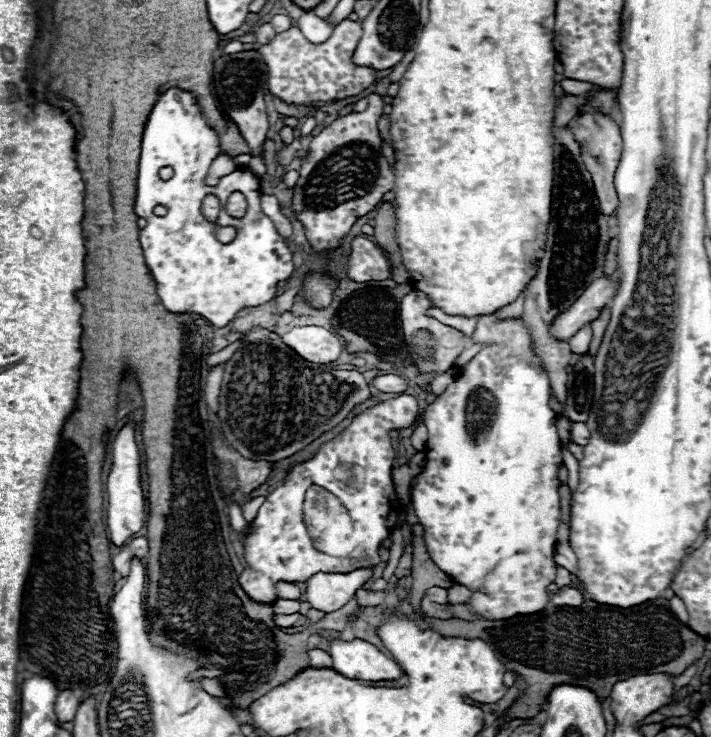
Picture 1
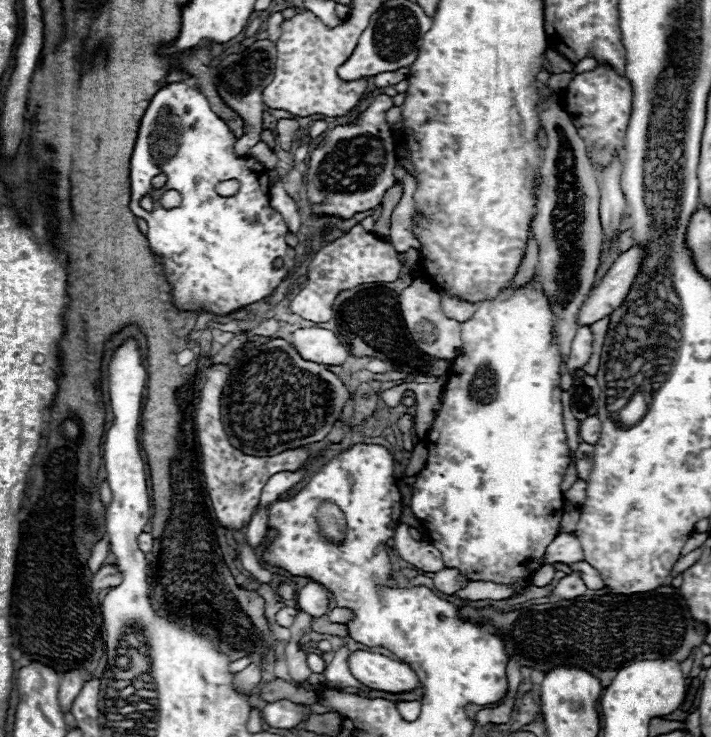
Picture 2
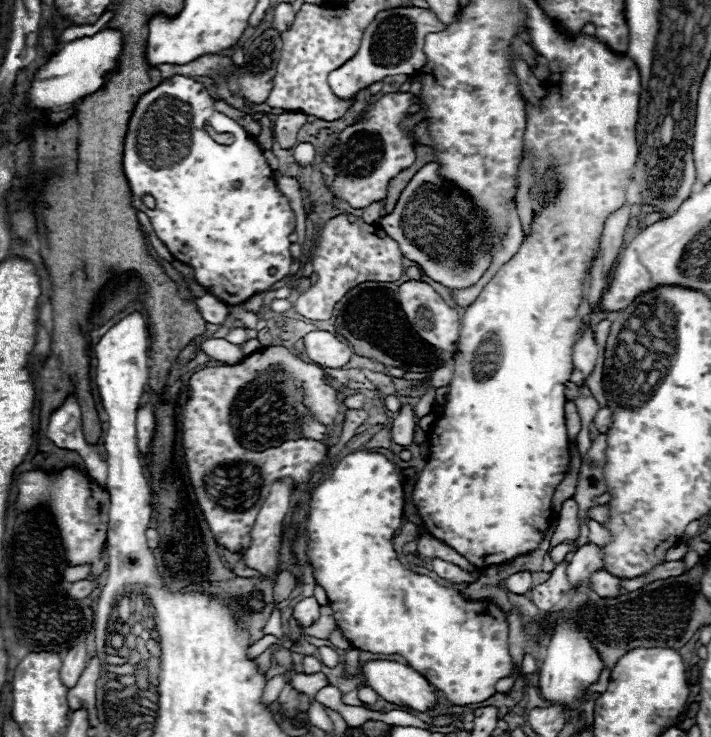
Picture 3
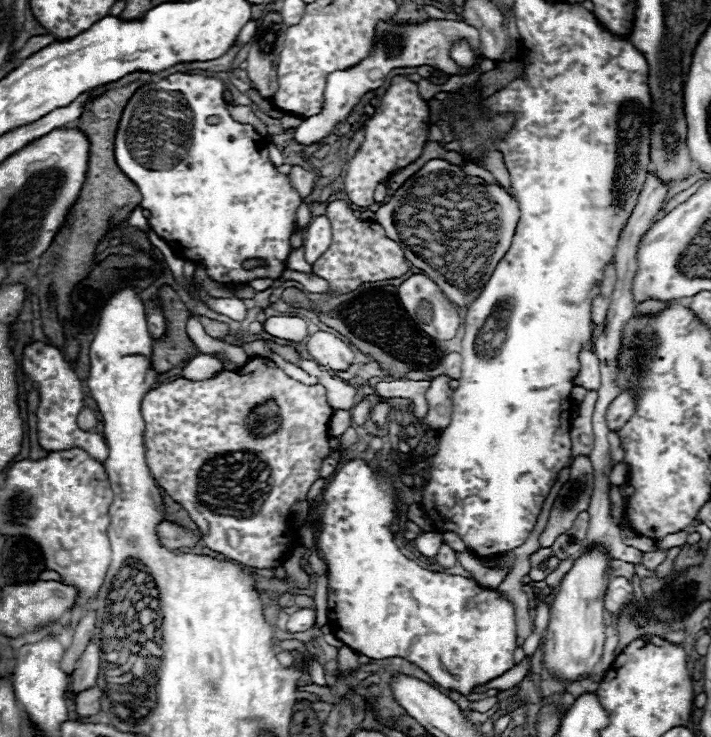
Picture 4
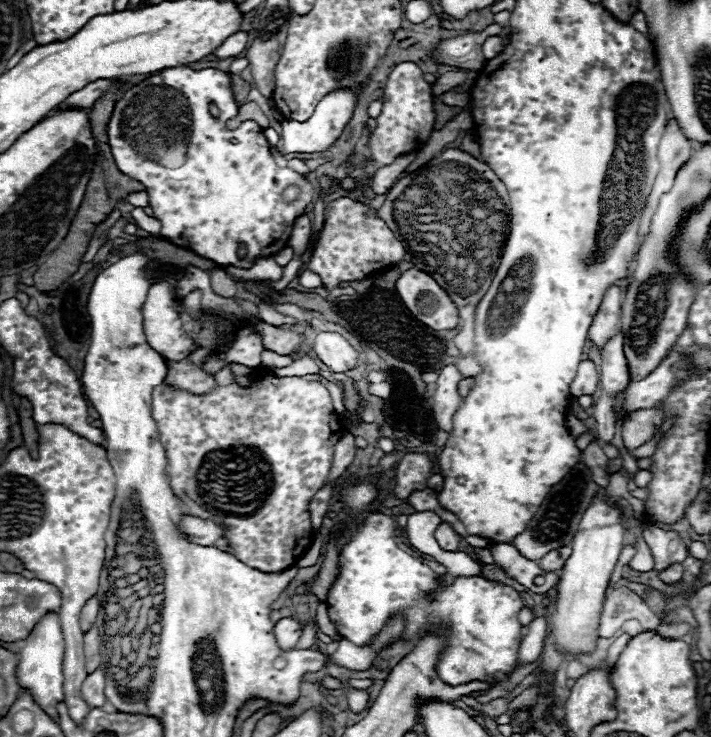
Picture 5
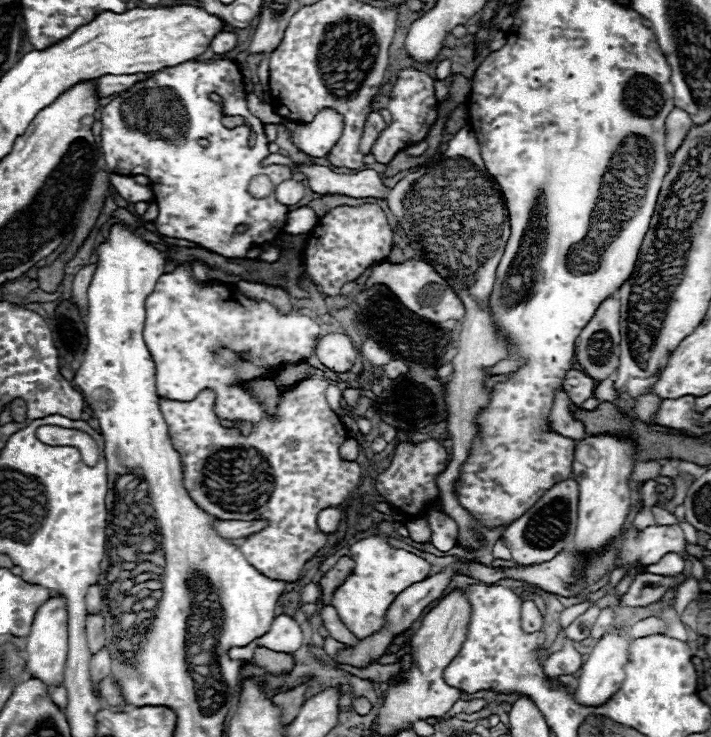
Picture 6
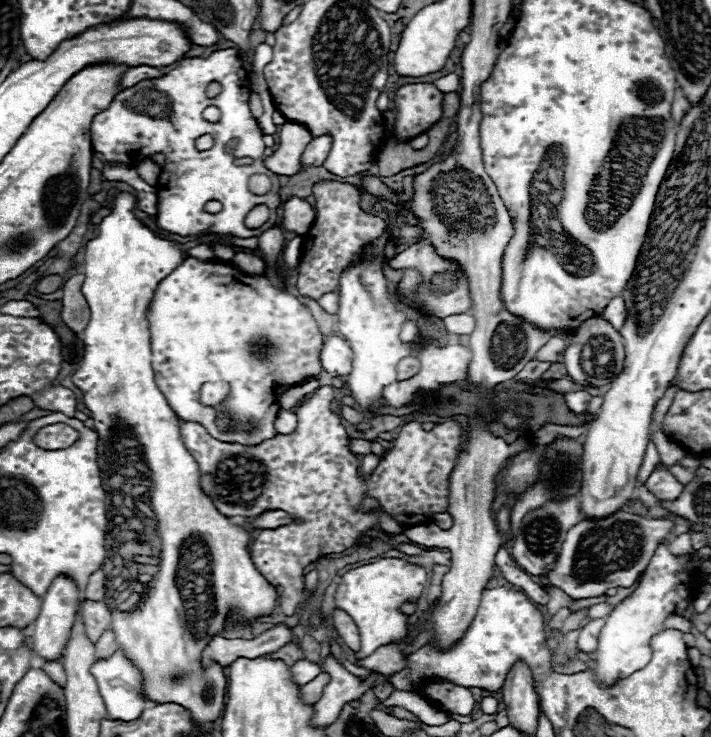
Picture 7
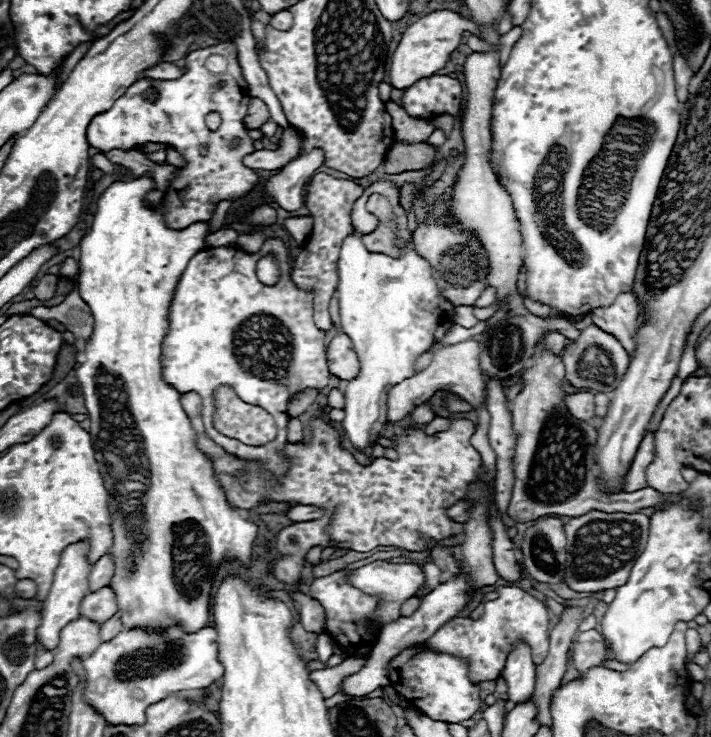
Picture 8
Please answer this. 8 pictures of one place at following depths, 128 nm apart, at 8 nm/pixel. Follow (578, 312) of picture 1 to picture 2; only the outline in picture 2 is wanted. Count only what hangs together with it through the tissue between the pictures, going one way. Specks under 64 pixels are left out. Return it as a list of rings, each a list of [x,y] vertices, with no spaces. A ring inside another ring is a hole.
[[[636,244],[616,258],[616,262],[610,266],[606,276],[600,280],[600,284],[590,292],[590,296],[582,304],[582,310],[578,314],[580,324],[594,324],[604,316],[610,316],[624,302],[642,266],[642,258],[644,252]]]

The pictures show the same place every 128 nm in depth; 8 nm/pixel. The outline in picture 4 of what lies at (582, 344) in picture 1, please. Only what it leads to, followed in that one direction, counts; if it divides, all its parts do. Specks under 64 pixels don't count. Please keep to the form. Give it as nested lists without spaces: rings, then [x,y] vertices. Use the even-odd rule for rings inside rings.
[[[590,350],[580,352],[580,372],[574,380],[576,386],[582,386],[586,390],[598,390],[600,388],[600,370],[598,370],[598,358]]]

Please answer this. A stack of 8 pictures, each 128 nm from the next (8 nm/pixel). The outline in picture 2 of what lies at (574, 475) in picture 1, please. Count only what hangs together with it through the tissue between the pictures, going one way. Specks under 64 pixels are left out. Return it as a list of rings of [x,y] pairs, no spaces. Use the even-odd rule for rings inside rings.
[[[578,480],[568,492],[564,492],[564,496],[566,496],[570,502],[574,502],[576,506],[580,506],[580,504],[586,500],[586,482]]]

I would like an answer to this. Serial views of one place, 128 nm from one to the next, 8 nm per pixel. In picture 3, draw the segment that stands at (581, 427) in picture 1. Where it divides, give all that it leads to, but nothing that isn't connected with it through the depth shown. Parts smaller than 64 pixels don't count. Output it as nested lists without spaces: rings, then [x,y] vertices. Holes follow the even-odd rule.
[[[600,408],[598,414],[594,416],[594,426],[600,434],[608,432],[610,426],[612,426],[612,410],[610,408]]]

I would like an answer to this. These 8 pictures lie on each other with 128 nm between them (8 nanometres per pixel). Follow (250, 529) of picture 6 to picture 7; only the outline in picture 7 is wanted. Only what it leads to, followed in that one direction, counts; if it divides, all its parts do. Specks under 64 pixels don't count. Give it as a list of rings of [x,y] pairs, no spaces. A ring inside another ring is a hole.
[[[270,510],[266,514],[260,514],[256,516],[252,528],[258,528],[258,530],[264,530],[264,528],[278,528],[278,526],[284,526],[284,524],[290,524],[292,518],[284,512],[284,510]]]

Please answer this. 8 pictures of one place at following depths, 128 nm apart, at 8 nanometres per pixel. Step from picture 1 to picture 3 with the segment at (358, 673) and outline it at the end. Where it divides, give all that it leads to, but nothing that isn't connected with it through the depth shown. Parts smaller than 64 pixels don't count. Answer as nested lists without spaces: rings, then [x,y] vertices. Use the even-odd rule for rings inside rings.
[[[372,660],[362,666],[362,674],[368,686],[392,704],[416,712],[430,712],[438,708],[436,688],[410,666],[388,660]]]

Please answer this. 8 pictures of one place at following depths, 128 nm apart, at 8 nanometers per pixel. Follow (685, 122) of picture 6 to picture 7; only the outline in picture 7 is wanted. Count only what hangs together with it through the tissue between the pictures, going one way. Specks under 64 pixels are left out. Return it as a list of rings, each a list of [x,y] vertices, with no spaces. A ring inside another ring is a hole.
[[[676,88],[676,96],[674,96],[674,104],[672,104],[672,118],[676,124],[680,124],[682,116],[690,110],[690,102],[686,100],[686,96],[682,94],[682,88]]]

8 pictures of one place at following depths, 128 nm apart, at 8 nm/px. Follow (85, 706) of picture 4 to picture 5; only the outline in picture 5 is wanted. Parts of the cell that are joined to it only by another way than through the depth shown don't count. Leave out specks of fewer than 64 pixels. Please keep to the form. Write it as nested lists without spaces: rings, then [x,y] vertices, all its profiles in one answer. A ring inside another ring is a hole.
[[[98,666],[98,670],[88,674],[86,682],[82,684],[82,696],[92,708],[98,708],[98,706],[102,706],[106,702],[104,680],[106,680],[106,670],[102,666]]]

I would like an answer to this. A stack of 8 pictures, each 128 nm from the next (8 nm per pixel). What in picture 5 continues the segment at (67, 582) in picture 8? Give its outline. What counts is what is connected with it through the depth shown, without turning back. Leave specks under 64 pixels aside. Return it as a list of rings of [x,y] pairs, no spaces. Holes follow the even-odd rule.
[[[50,612],[44,614],[42,620],[34,626],[30,636],[24,640],[24,648],[20,650],[20,662],[18,662],[18,682],[22,688],[30,688],[34,702],[42,706],[42,710],[52,716],[54,720],[58,718],[56,704],[64,700],[64,674],[62,674],[62,660],[64,660],[64,638],[62,638],[62,626],[58,622],[58,614]]]

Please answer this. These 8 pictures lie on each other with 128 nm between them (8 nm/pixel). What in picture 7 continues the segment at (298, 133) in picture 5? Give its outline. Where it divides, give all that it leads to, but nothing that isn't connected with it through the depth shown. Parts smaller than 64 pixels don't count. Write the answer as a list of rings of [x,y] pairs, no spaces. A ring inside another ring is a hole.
[[[330,136],[312,138],[312,142],[306,146],[306,152],[302,154],[302,172],[306,172],[312,166],[322,166],[322,162],[330,152],[330,146],[332,146]]]

